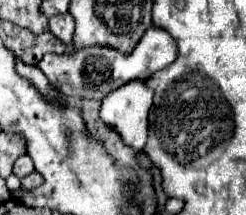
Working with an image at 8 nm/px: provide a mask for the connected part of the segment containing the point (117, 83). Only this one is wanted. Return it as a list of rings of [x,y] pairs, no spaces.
[[[151,27],[145,31],[143,39],[135,45],[135,49],[129,55],[123,55],[121,51],[113,47],[85,47],[81,51],[65,51],[61,55],[47,53],[37,63],[37,67],[47,75],[47,79],[65,95],[65,97],[77,97],[77,99],[103,99],[111,91],[123,87],[129,81],[145,81],[155,71],[165,69],[171,65],[177,57],[177,47],[171,35],[167,31]]]

